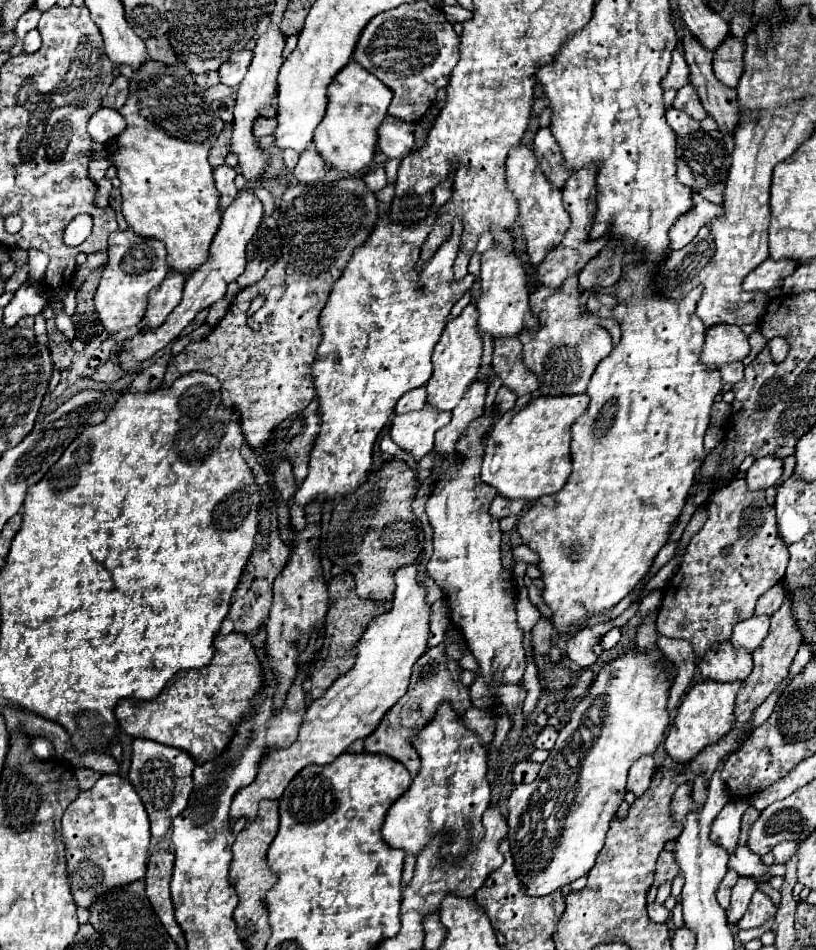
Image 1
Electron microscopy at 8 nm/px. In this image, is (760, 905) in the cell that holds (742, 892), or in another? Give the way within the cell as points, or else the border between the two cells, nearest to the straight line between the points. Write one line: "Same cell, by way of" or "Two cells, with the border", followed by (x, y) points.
Two cells, with the border (733, 926), (744, 916), (744, 913), (746, 913), (748, 905), (752, 900), (752, 895), (754, 895), (754, 893), (760, 889)

